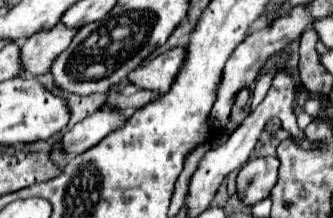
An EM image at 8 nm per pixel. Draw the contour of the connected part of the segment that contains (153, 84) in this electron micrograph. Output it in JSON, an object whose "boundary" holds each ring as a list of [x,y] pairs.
{"boundary":[[[182,47],[160,53],[158,57],[134,69],[128,75],[128,83],[132,83],[138,89],[154,91],[158,95],[166,93],[170,89],[170,83],[174,81],[174,75],[178,73],[178,67],[182,67],[182,55],[184,55]]]}

